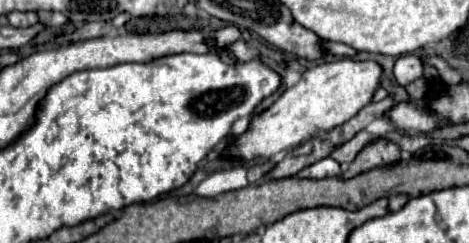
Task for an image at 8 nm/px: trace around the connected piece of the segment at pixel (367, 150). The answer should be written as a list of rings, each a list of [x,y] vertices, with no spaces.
[[[380,139],[380,141],[370,143],[368,147],[364,147],[364,151],[354,161],[354,165],[350,165],[350,169],[346,173],[342,173],[342,177],[348,179],[348,177],[364,173],[372,167],[388,167],[396,161],[400,161],[400,147],[396,143]]]

